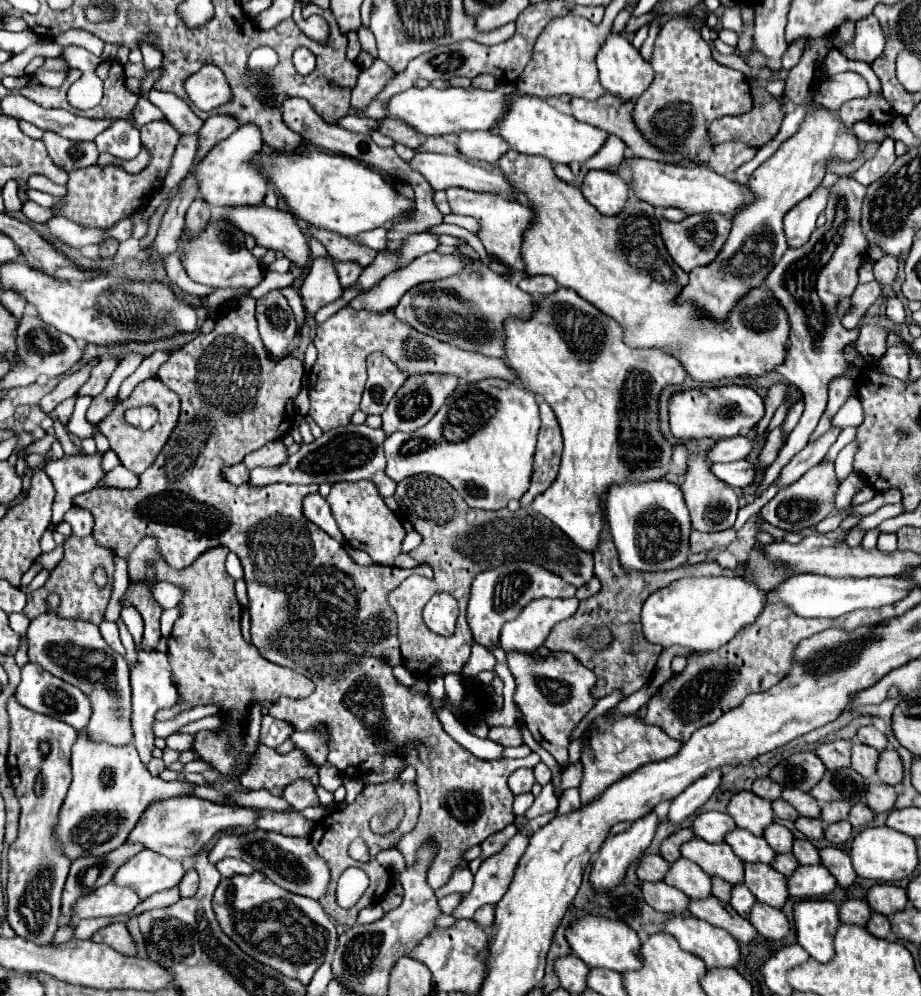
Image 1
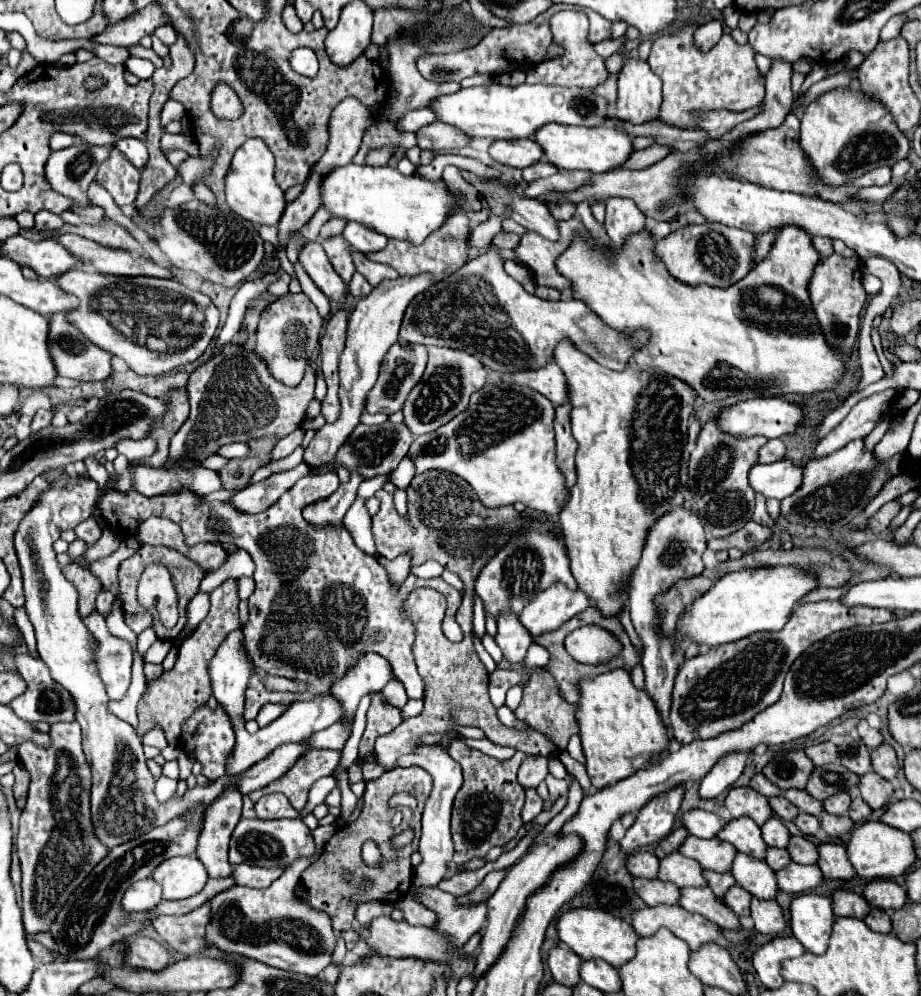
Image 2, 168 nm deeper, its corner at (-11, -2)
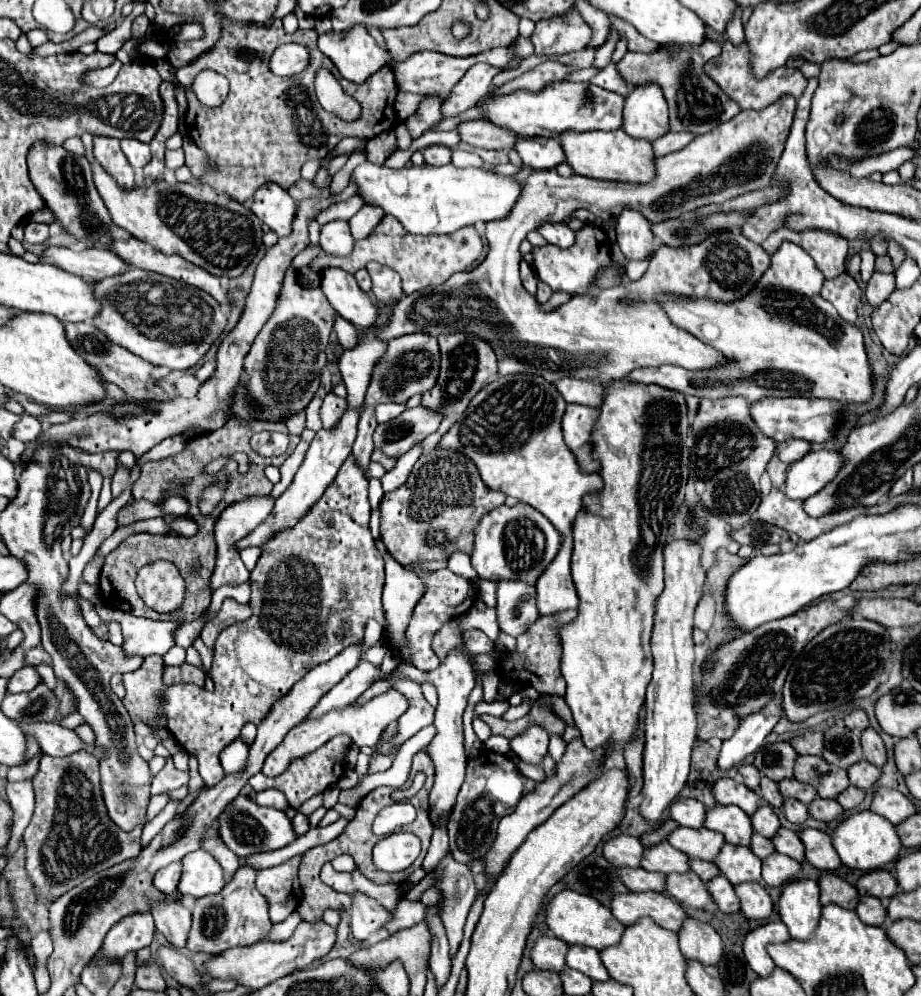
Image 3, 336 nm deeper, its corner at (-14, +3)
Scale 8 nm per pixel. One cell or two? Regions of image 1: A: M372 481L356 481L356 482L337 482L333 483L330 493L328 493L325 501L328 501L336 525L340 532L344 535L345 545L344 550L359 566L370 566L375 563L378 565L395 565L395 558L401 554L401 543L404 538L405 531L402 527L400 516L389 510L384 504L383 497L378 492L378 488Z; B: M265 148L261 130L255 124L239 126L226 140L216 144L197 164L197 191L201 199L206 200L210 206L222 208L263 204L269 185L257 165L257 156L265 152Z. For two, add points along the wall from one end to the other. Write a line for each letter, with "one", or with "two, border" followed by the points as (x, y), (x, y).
A: two, border (345, 543), (356, 549), (363, 550), (374, 562)
B: one

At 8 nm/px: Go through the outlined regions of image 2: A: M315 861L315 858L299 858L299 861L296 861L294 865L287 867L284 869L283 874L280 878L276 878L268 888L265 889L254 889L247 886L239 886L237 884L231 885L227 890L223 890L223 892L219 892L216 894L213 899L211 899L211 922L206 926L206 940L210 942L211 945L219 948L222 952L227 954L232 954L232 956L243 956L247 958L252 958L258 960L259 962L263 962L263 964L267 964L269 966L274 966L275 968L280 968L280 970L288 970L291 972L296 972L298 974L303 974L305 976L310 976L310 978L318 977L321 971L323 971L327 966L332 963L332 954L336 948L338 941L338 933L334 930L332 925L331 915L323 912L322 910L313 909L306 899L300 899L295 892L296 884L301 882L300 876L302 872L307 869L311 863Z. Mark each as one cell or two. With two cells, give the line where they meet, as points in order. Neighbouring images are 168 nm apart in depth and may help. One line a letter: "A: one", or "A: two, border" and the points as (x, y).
A: one

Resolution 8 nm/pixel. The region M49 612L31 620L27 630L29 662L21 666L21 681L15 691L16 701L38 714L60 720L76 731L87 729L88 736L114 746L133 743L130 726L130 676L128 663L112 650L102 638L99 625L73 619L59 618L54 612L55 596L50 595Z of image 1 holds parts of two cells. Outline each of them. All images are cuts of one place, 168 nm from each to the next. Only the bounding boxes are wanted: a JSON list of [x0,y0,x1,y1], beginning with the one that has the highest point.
[[27,595,133,746],[15,661,93,731]]

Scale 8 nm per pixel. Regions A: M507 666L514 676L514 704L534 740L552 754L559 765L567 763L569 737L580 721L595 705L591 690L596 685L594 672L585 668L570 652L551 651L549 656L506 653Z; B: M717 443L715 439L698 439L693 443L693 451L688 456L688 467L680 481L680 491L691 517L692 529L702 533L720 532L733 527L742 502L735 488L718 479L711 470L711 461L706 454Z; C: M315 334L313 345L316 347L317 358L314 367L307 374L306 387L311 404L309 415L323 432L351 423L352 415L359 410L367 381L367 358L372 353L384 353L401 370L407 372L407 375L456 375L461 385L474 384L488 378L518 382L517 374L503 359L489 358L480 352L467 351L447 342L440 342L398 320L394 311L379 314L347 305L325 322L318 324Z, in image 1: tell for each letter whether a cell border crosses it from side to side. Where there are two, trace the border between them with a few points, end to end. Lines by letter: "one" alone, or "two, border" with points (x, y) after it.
A: one
B: one
C: one

